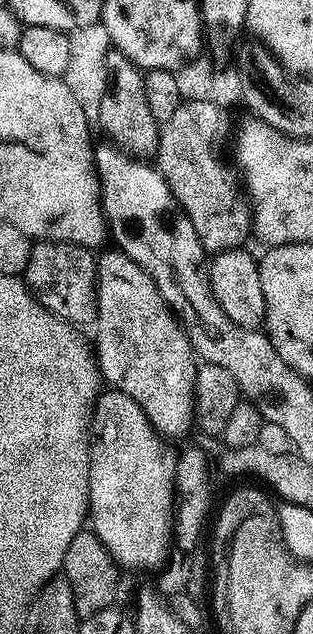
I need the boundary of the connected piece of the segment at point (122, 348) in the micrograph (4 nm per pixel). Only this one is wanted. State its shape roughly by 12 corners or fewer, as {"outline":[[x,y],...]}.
{"outline":[[128,255],[96,258],[98,358],[159,435],[194,426],[196,355]]}

